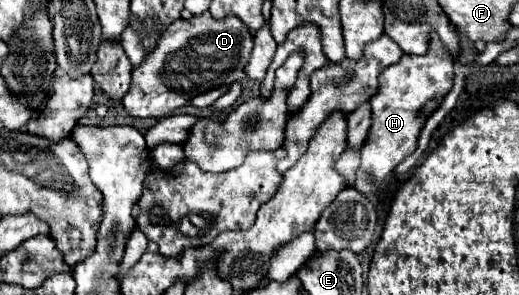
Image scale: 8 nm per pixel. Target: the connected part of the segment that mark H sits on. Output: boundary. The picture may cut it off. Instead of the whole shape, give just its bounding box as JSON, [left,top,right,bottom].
[355,35,453,193]

